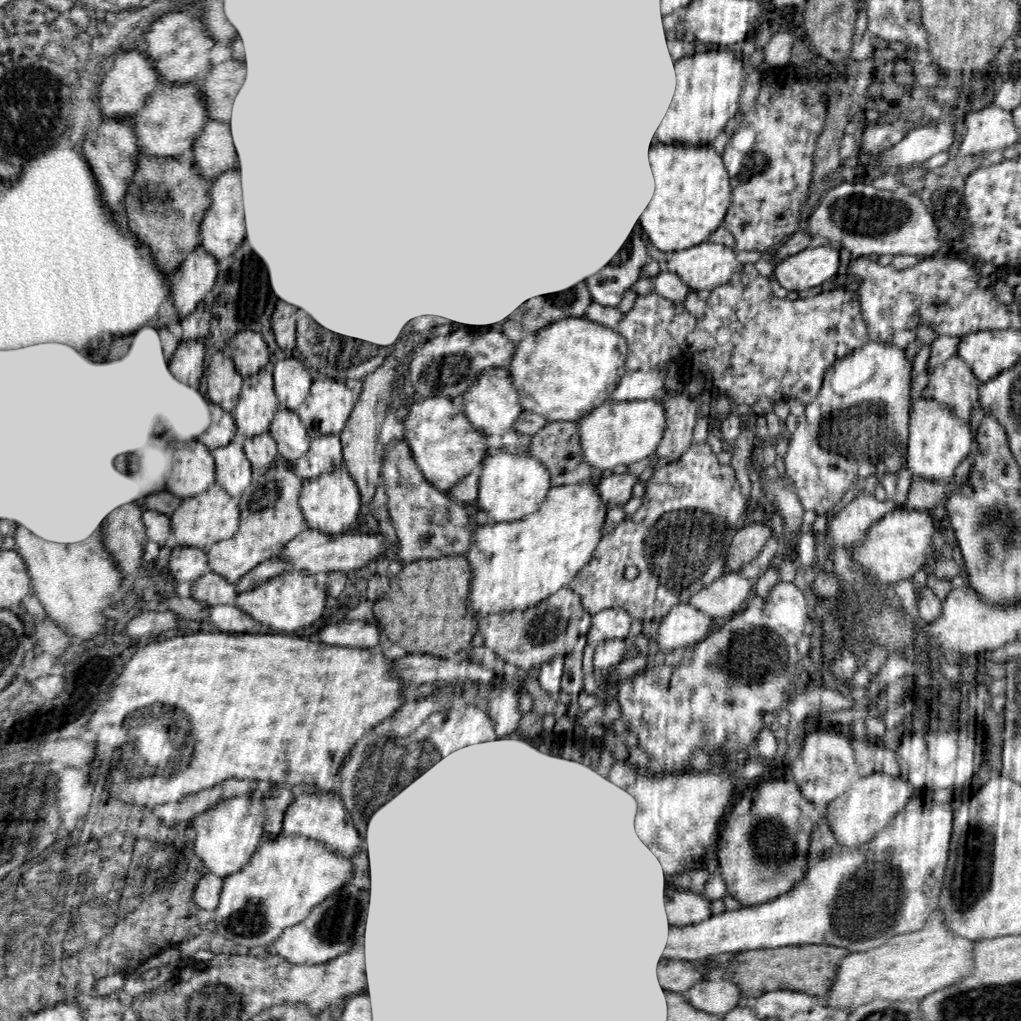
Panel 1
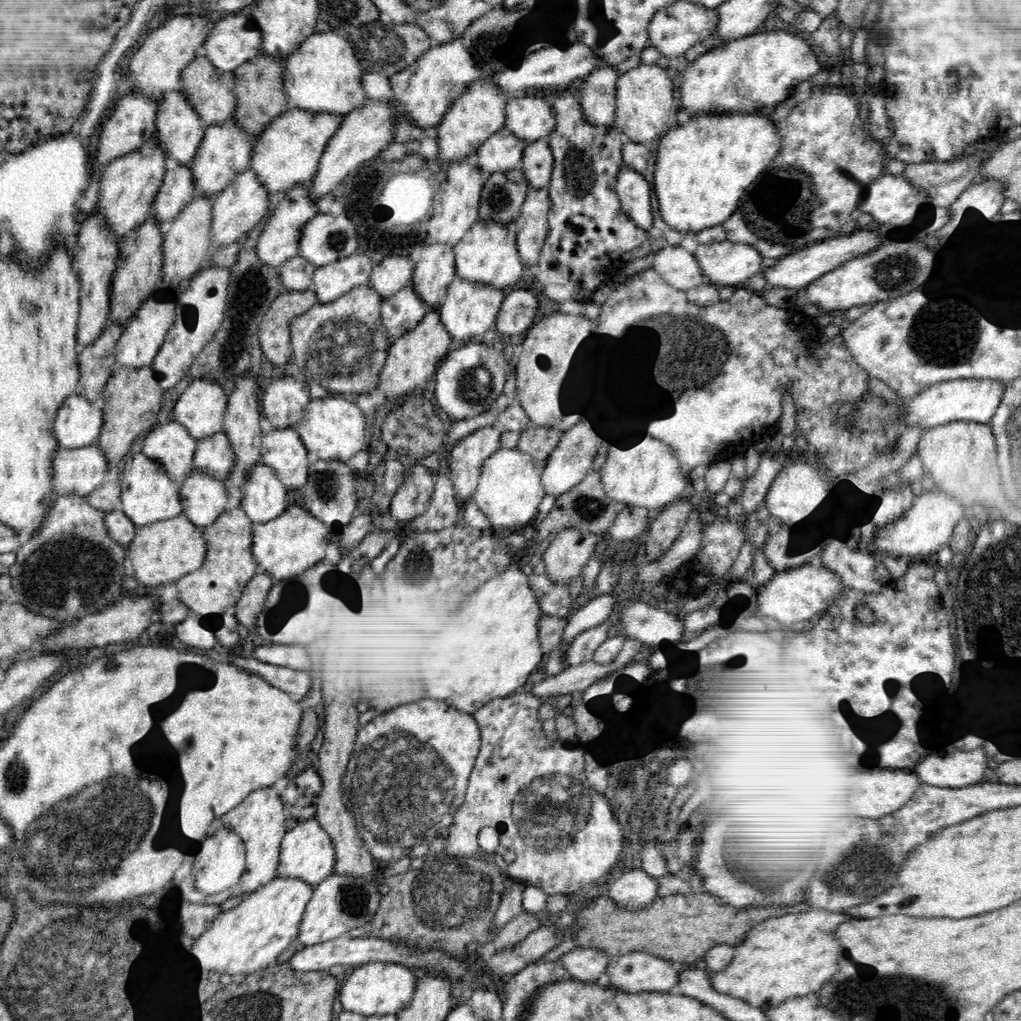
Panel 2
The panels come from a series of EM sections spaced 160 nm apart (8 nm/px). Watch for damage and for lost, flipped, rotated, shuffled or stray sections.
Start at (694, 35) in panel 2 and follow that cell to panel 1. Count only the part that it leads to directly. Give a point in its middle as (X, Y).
(712, 17)

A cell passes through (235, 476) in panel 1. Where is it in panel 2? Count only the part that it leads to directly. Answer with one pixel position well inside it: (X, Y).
(203, 499)

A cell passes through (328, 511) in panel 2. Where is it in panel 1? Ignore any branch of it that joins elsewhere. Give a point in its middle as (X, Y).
(325, 454)

